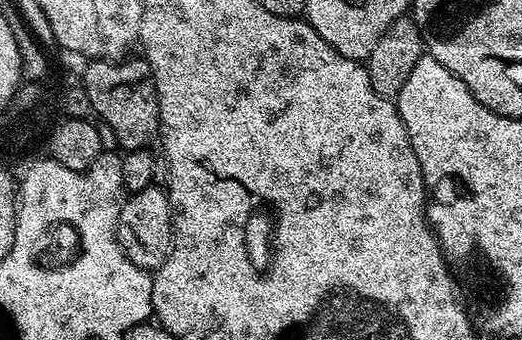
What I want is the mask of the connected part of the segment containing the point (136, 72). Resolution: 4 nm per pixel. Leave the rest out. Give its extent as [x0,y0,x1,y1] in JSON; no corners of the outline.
[80,56,159,150]

